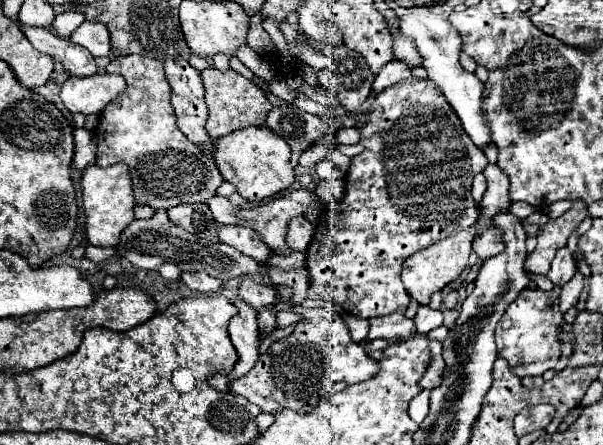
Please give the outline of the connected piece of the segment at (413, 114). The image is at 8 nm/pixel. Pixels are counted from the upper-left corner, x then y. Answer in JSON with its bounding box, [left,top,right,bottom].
[306,79,488,317]

